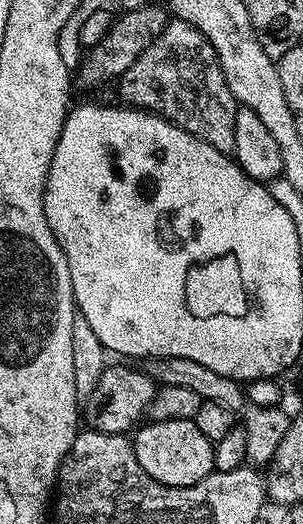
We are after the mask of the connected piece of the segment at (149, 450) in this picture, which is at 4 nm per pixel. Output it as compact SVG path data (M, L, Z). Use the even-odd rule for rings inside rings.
M156 419L146 421L133 432L132 442L136 461L148 477L169 487L187 487L204 481L214 470L214 444L200 429L196 429L193 419Z

